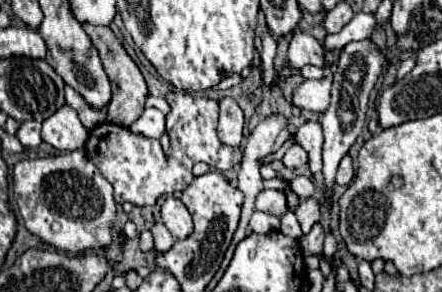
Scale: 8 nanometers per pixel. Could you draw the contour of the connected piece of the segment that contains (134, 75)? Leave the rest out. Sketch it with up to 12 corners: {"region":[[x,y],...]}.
{"region":[[84,24],[112,82],[106,120],[130,126],[146,82],[108,26]]}

